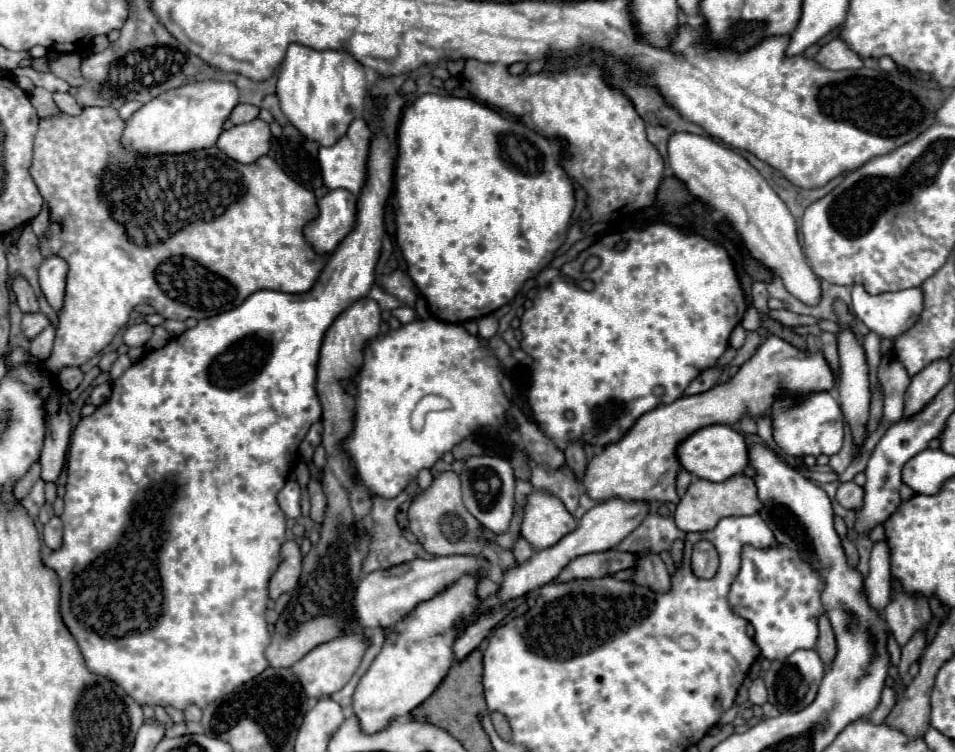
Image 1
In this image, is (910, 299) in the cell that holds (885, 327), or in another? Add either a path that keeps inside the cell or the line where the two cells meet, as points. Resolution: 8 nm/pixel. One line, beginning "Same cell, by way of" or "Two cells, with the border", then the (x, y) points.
Same cell, by way of (895, 313)

